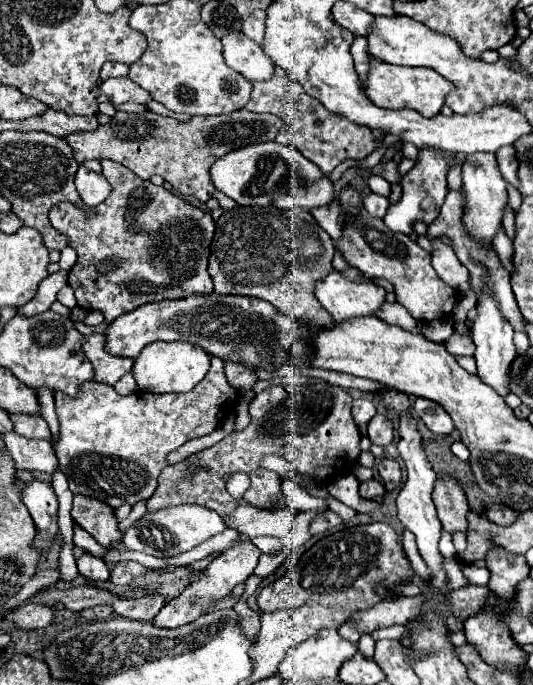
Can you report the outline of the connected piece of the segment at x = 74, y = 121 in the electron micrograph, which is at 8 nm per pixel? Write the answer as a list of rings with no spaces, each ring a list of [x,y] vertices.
[[[45,112],[43,116],[37,118],[29,118],[25,120],[25,124],[21,124],[21,128],[17,130],[43,130],[43,132],[51,132],[53,136],[69,136],[73,132],[93,132],[99,126],[97,116],[67,116],[65,112]]]

